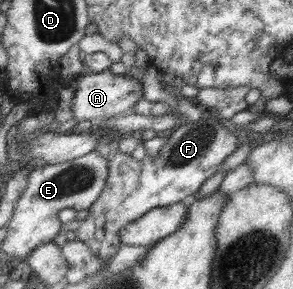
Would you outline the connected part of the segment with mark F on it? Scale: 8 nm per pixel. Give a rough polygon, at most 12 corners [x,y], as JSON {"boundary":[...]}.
{"boundary":[[214,111],[139,161],[99,138],[100,196],[76,240],[97,259],[150,209],[188,201],[237,148]]}

